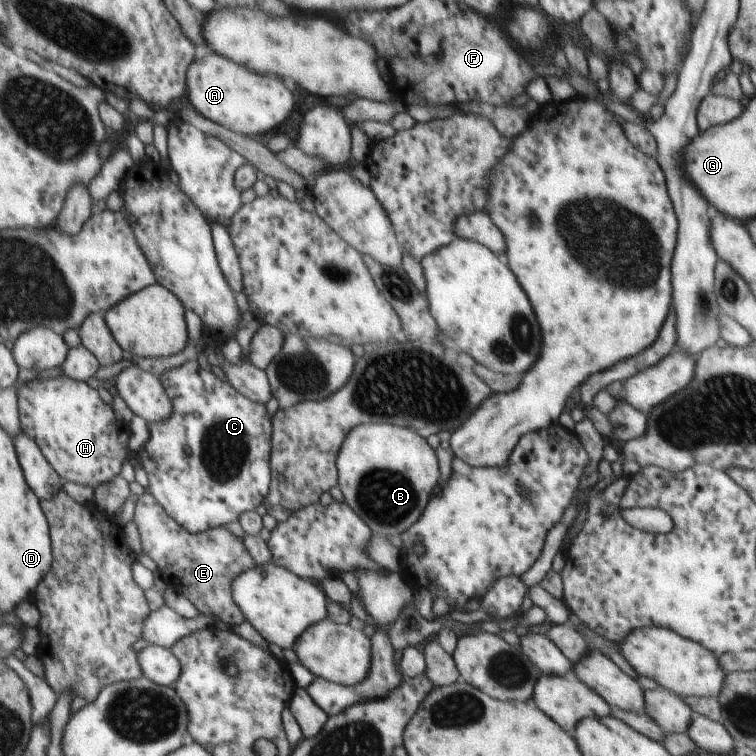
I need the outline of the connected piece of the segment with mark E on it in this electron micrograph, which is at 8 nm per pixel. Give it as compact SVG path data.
M147 488L145 492L135 499L134 522L137 524L143 551L157 564L157 570L161 578L174 590L185 596L199 610L199 616L214 616L229 627L241 624L245 617L241 609L233 599L233 580L243 571L249 571L254 567L254 559L246 551L241 538L235 537L225 526L212 528L210 531L199 534L190 533L183 528L158 502L157 498Z

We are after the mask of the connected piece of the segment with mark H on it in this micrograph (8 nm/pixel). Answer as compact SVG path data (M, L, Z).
M59 375L56 378L35 378L22 384L18 390L18 401L23 432L39 444L47 460L64 481L87 485L95 491L100 484L113 480L121 472L123 462L134 455L129 450L131 428L127 423L115 418L113 406L109 406L99 396L99 388L94 381L78 381L67 375Z

